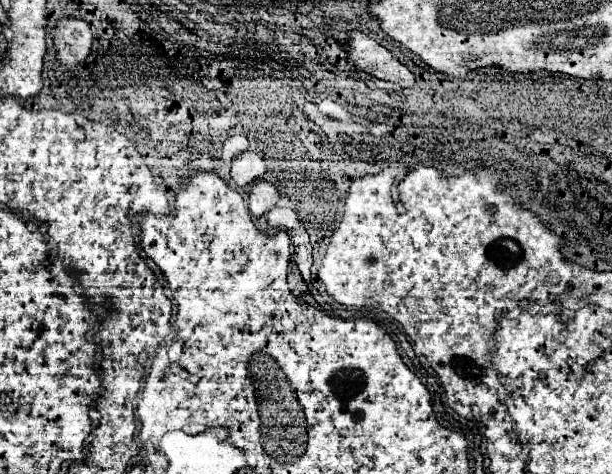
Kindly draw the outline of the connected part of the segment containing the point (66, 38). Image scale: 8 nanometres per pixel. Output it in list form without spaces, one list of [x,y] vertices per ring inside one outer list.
[[[65,18],[57,28],[51,30],[51,34],[57,50],[57,60],[65,68],[75,68],[89,56],[93,38],[87,22]]]

